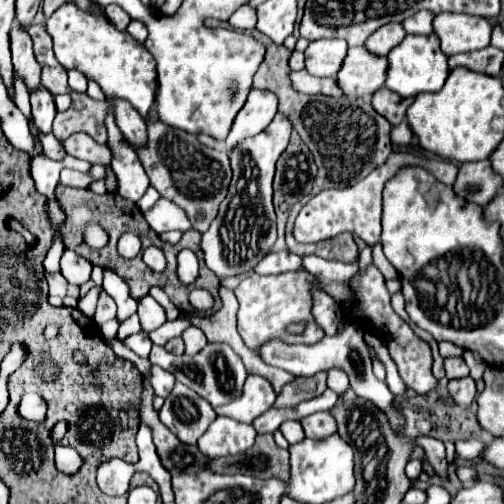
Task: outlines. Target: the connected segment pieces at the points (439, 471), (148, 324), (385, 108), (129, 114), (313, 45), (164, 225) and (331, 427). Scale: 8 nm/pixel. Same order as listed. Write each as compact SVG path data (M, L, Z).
M418 437L418 445L424 447L426 457L434 469L434 473L442 479L448 481L448 461L446 461L446 447L442 441L432 439L432 437Z
M146 295L138 301L138 317L140 317L140 323L147 332L158 329L166 321L164 309L150 295Z
M382 87L380 91L376 91L376 93L372 95L372 107L374 107L384 119L388 119L390 125L402 123L402 119L404 119L404 115L406 115L406 109L410 107L412 101L414 101L414 99L410 99L410 97L404 99L404 97L400 97L398 93L388 91L386 87Z
M116 101L114 113L116 113L116 123L124 133L124 137L134 147L142 147L142 143L146 143L146 121L138 115L138 111L126 101Z
M344 39L310 41L304 55L306 55L306 71L310 75L332 77L338 73L346 57L346 41Z
M160 197L156 201L156 205L152 209L148 209L146 213L146 221L148 225L156 231L156 233L162 233L162 231L172 231L172 229L178 229L178 231L188 231L190 229L190 219L188 215L174 203L170 203L170 199L164 199Z
M318 411L308 417L302 417L300 423L306 437L312 437L312 439L322 439L326 435L336 433L336 421L328 411Z

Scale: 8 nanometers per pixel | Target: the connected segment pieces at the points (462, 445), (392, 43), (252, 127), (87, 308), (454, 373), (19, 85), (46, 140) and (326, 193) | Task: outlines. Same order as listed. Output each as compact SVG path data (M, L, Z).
M464 440L455 443L456 455L465 460L473 460L480 456L485 445L477 440Z
M390 23L386 27L380 27L378 31L374 31L374 35L370 35L370 39L366 39L364 47L372 53L372 55L388 55L388 51L392 47L396 47L402 39L406 37L406 31L402 29L400 23Z
M252 89L244 107L238 111L234 125L226 137L226 147L232 151L242 139L258 135L276 115L276 97L270 91Z
M94 285L94 287L92 287L84 297L80 297L80 301L78 301L78 309L80 309L86 317L90 317L90 319L92 319L92 315L94 315L96 301L98 301L100 293L102 293L102 285Z
M446 357L444 359L444 369L446 369L446 377L448 379L466 377L468 375L468 367L466 367L464 359L460 359L460 357Z
M14 77L14 103L16 107L26 115L26 118L30 119L31 116L31 105L28 101L28 91L26 91L26 85L22 83L22 79Z
M40 135L40 143L42 143L42 153L54 161L62 161L66 157L66 151L62 147L62 143L58 143L58 139L54 139L54 135Z
M392 153L382 167L374 169L360 183L344 187L344 189L324 189L316 197L312 197L302 207L302 211L296 217L296 223L294 223L294 237L296 237L296 241L300 241L300 243L316 243L316 241L340 235L344 231L350 231L352 235L358 235L368 245L376 245L380 241L380 215L382 215L382 191L384 191L384 185L400 169L414 167L414 165L428 169L432 175L436 175L438 181L442 181L446 185L452 185L454 179L456 179L456 173L458 173L458 167L454 163L450 163L450 161L426 159L426 163L422 163L422 159L416 159L412 155Z

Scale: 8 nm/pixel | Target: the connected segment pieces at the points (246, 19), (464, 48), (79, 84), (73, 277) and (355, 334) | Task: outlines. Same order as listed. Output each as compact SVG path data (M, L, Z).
M244 5L244 7L240 7L238 11L232 13L228 23L234 29L252 29L256 25L256 9Z
M442 13L434 17L434 33L440 39L444 55L478 51L490 45L492 27L484 17L466 13Z
M68 71L68 85L74 93L86 93L86 77L80 71Z
M64 249L60 257L60 273L72 283L72 285L82 285L90 279L92 263L88 263L84 257L74 253L72 249Z
M352 321L348 323L348 327L340 333L340 335L334 335L334 337L324 337L322 341L318 341L316 345L286 345L282 343L280 339L274 339L274 341L268 341L266 345L260 347L258 355L268 363L268 365L274 365L274 367L280 367L288 373L292 373L294 377L312 377L316 375L318 371L322 369L332 369L332 367L340 367L348 373L350 377L350 387L354 389L354 393L358 397L364 397L364 399L370 399L372 403L376 403L380 409L384 409L390 417L390 425L394 431L400 431L404 427L404 417L394 409L392 405L392 399L394 395L388 391L386 383L378 381L372 373L372 361L370 361L370 353L368 353L368 345L364 341L364 331Z

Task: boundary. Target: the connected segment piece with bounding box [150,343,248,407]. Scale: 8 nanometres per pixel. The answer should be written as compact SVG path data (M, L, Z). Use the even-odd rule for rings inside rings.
M208 343L198 355L192 355L192 357L190 355L176 357L176 355L168 353L164 347L154 345L152 353L150 353L150 363L174 373L178 381L182 381L184 385L194 389L212 407L220 407L220 405L226 405L230 401L238 399L242 395L242 385L248 375L240 355L236 355L228 345L222 345L222 343Z

